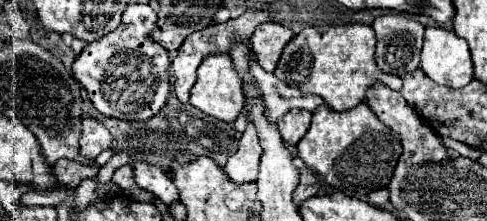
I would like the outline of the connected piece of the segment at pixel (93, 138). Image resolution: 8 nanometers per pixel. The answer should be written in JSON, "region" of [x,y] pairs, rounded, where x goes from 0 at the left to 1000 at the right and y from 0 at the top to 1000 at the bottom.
{"region":[[[172,511],[168,611],[164,611],[164,701],[193,729],[209,683],[226,674],[226,656],[230,656],[230,611],[222,602],[222,584]]]}

